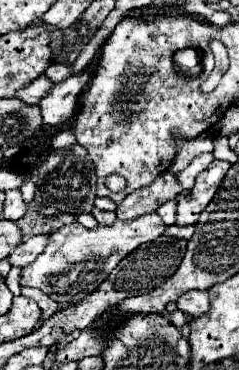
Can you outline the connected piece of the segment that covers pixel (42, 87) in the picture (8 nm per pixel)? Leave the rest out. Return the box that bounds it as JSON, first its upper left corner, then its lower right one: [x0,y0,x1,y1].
[16,75,54,105]

